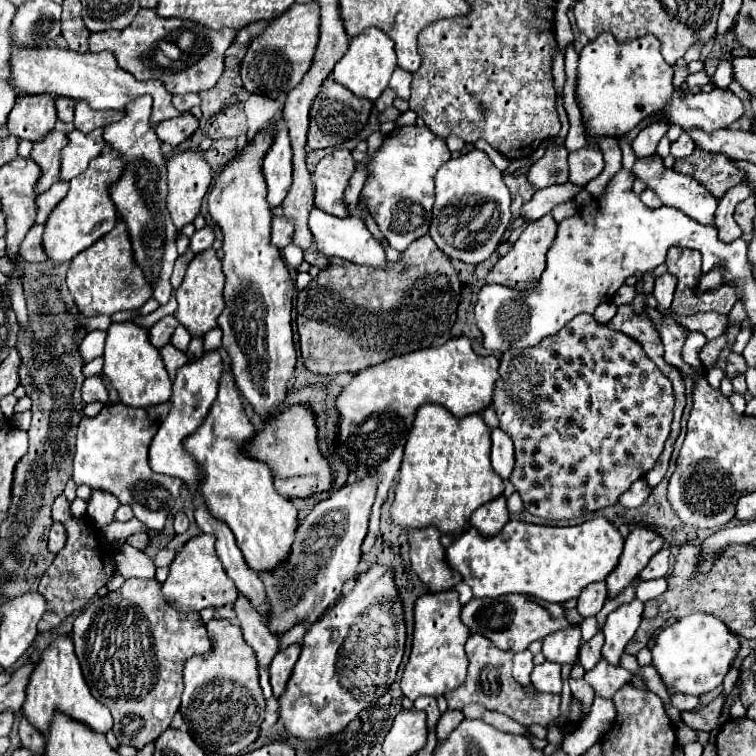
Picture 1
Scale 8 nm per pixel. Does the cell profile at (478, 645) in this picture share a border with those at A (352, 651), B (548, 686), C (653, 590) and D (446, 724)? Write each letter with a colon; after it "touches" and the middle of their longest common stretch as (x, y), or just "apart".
A: apart
B: touches (544, 691)
C: apart
D: touches (454, 708)

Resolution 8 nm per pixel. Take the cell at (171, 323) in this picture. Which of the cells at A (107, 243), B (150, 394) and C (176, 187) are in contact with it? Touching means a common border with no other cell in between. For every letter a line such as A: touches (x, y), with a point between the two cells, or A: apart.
A: apart
B: touches (150, 341)
C: apart

